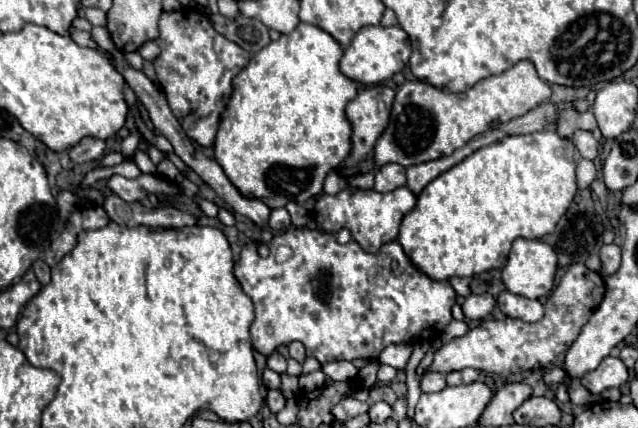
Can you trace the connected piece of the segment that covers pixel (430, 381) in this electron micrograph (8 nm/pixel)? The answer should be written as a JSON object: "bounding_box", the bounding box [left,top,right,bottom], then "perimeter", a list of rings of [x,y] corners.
{"bounding_box":[421,372,445,392],"perimeter":[[[425,372],[421,378],[421,390],[423,392],[441,392],[445,388],[445,376],[439,372]]]}

